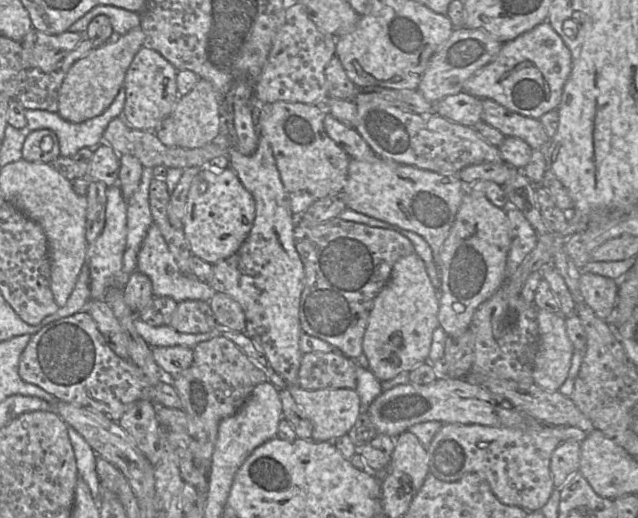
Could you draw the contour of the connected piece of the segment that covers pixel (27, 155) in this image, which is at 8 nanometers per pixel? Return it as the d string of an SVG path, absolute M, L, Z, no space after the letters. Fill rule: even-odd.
M39 129L26 136L22 147L23 160L51 164L58 156L59 142L53 131Z

